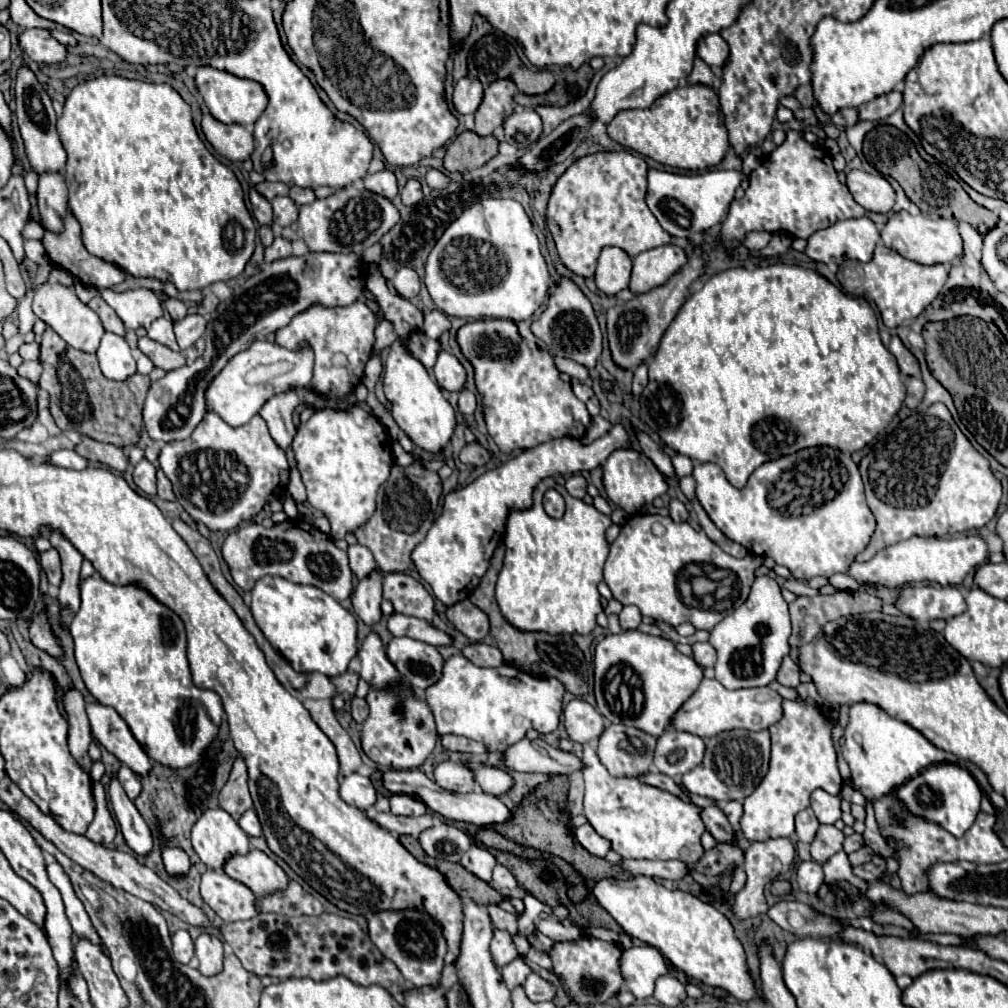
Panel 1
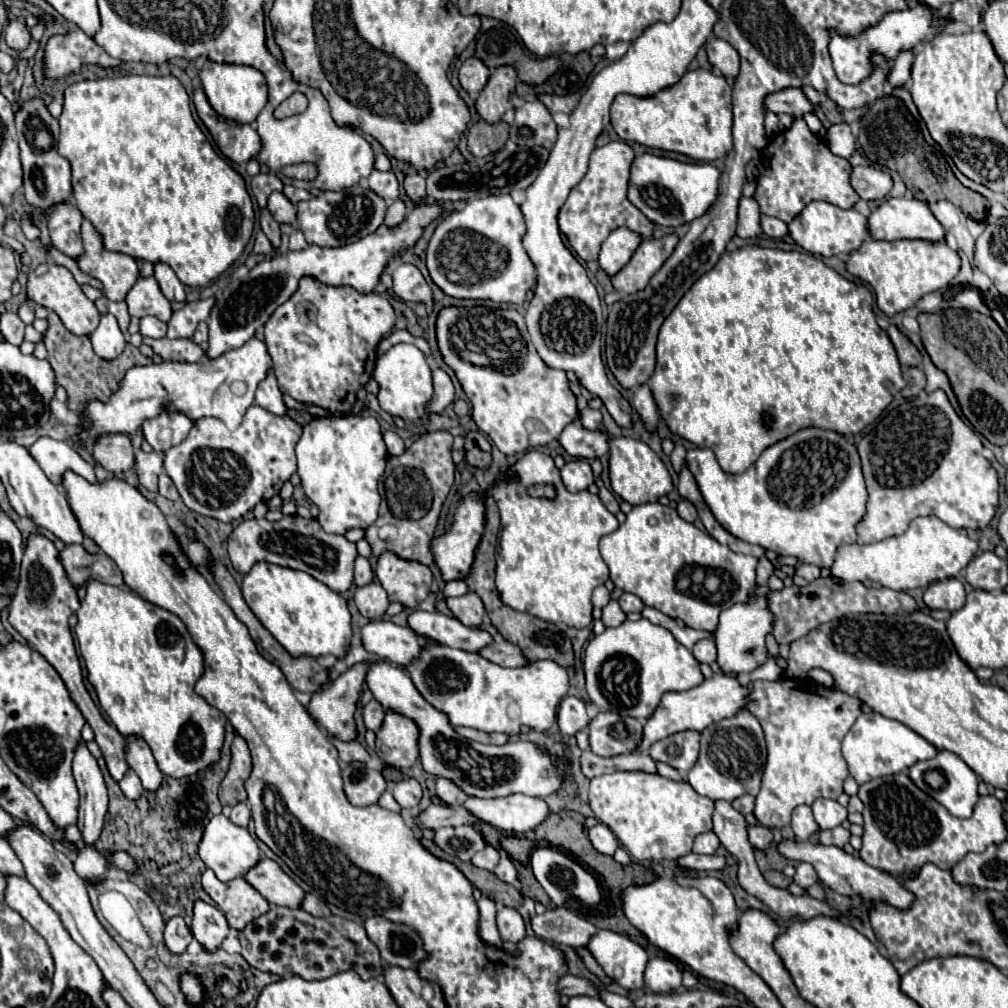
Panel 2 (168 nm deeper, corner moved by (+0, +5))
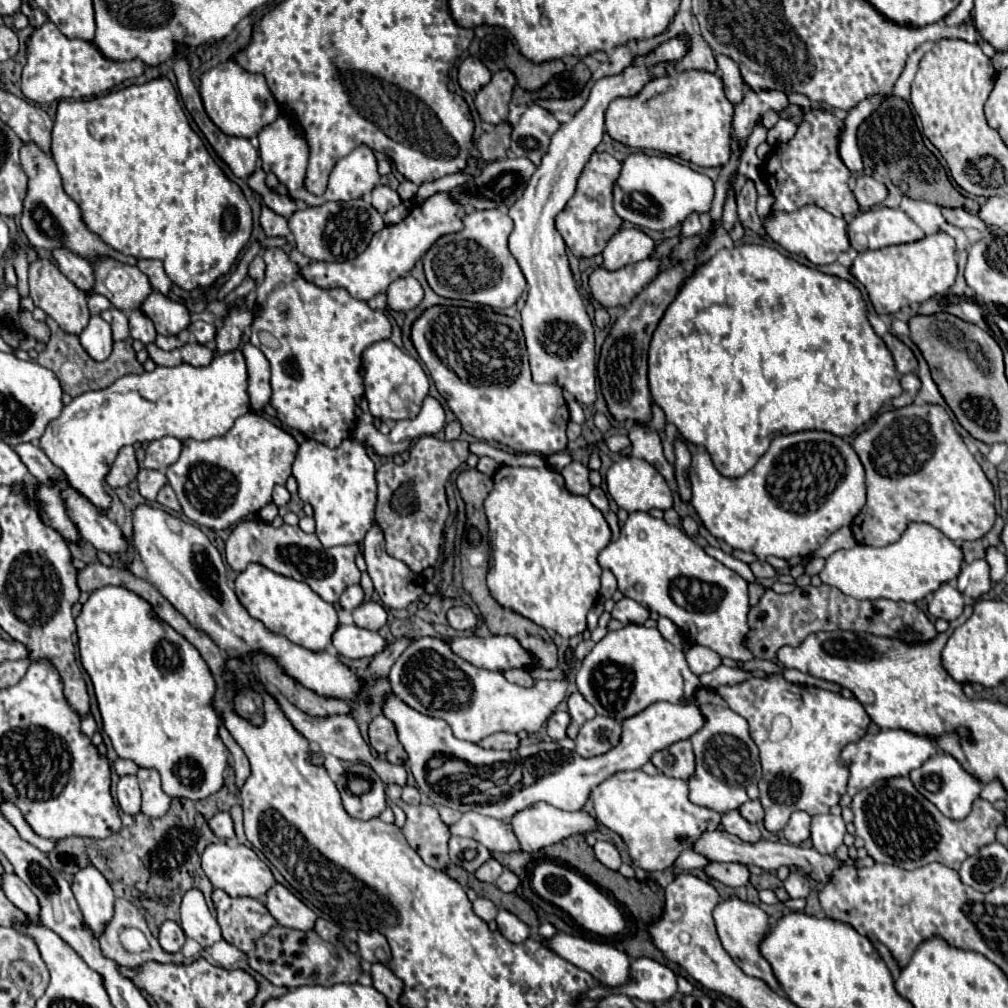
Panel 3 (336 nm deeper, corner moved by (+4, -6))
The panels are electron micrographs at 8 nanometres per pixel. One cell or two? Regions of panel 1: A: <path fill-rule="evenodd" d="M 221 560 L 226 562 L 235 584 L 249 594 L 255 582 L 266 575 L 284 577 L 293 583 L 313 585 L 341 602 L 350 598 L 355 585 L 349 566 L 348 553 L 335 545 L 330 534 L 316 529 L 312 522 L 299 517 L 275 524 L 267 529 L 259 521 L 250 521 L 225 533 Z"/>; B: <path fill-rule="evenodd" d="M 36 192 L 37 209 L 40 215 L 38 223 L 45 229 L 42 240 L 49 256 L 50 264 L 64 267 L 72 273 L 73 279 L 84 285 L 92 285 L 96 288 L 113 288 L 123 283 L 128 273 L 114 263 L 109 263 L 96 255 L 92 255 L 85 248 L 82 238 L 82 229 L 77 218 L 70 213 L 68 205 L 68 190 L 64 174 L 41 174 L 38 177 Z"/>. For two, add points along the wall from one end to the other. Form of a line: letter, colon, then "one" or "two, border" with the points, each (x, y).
A: one
B: two, border (69, 213), (63, 218), (63, 229), (60, 232), (45, 230)

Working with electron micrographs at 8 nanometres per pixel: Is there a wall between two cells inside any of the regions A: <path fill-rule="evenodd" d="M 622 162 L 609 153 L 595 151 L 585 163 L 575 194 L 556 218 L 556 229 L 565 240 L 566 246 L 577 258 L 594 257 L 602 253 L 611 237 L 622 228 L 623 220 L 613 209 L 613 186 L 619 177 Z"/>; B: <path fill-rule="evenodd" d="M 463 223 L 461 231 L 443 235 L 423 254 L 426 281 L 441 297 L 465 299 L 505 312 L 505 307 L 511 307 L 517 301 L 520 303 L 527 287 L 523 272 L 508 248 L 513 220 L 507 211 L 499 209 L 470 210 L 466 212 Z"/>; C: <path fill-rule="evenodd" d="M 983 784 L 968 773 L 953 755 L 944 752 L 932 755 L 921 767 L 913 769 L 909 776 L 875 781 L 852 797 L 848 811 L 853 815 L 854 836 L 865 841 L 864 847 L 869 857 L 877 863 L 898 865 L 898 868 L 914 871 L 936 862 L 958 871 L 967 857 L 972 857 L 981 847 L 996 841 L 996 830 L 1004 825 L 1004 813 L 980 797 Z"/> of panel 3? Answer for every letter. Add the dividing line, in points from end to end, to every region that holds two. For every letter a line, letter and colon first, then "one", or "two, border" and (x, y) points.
A: one
B: one
C: two, border (908, 776), (912, 784), (950, 818), (963, 818), (969, 812), (972, 803), (979, 797)

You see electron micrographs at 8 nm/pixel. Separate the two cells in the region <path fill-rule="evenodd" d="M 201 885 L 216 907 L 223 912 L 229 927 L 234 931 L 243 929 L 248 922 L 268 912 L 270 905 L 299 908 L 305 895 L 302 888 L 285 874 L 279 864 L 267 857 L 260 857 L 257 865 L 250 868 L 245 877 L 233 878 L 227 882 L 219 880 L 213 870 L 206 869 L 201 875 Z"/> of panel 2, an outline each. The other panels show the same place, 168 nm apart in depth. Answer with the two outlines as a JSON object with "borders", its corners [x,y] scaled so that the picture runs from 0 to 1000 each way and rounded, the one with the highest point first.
{"borders":[[[[258,850],[255,858],[243,867],[243,873],[268,896],[268,898],[295,902],[303,885],[288,871],[275,855]]],[[[204,862],[199,868],[199,878],[232,924],[241,922],[246,915],[267,904],[268,896],[243,870],[220,875],[211,863]]]]}

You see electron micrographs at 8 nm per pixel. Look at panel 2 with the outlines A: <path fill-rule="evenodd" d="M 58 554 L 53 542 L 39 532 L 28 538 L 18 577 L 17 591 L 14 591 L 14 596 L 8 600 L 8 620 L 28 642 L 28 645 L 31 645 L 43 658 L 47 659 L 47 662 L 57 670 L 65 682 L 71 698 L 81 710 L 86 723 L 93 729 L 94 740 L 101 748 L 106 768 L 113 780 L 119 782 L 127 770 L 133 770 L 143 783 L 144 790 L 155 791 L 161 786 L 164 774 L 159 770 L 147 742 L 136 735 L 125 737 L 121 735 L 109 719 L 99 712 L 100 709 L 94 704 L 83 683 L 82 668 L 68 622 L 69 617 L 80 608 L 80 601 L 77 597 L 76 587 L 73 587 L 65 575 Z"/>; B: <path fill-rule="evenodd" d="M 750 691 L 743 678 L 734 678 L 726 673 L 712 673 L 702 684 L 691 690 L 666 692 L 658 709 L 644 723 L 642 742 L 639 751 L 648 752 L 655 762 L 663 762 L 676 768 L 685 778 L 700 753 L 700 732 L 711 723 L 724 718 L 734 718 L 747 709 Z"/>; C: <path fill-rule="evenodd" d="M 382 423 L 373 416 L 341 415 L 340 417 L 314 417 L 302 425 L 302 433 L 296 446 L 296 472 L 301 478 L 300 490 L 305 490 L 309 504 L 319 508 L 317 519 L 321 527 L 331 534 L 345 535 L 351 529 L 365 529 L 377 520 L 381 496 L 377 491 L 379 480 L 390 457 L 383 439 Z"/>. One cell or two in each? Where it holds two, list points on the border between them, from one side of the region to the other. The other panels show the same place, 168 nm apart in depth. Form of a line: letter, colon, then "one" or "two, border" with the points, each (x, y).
A: two, border (124, 737), (124, 760), (130, 769)
B: two, border (699, 733), (694, 729), (676, 731), (661, 739), (657, 739), (647, 751)
C: one

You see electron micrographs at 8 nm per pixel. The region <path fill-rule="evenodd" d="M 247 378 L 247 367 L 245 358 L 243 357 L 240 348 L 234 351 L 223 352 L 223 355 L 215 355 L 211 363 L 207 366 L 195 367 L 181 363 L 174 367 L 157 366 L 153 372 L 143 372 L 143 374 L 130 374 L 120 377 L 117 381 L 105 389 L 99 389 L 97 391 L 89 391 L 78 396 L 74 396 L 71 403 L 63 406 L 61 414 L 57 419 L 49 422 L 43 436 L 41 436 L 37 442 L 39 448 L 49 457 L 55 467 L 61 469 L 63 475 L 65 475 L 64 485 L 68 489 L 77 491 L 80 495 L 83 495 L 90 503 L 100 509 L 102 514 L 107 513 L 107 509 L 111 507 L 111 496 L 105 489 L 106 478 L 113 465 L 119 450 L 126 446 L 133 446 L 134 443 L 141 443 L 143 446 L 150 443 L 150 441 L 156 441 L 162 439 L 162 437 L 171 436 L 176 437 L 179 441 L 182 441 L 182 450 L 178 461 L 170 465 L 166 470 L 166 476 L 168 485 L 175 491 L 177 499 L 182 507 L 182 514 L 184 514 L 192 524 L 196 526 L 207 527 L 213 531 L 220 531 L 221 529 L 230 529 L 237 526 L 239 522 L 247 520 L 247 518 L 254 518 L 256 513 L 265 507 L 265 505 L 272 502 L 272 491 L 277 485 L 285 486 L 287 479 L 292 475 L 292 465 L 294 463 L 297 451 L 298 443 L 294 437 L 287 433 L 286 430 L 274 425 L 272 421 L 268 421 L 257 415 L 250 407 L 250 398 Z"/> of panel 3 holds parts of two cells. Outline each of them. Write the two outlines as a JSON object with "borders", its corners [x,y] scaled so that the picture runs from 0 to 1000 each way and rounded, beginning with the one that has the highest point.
{"borders":[[[[238,345],[213,352],[205,363],[193,364],[184,360],[173,364],[156,363],[152,369],[124,372],[104,386],[73,393],[70,400],[63,403],[59,414],[49,419],[37,440],[64,471],[63,481],[82,491],[101,510],[105,510],[111,501],[110,492],[104,485],[105,474],[119,445],[133,439],[144,442],[165,433],[175,434],[178,438],[187,435],[203,438],[223,433],[233,417],[251,408],[245,385],[245,364]]],[[[252,408],[233,417],[223,433],[209,434],[203,438],[184,436],[177,457],[165,466],[167,481],[174,487],[183,510],[190,520],[211,527],[228,525],[237,518],[252,514],[254,509],[270,498],[270,487],[275,481],[283,482],[290,471],[290,461],[296,447],[296,439],[284,427],[255,412]]]]}

